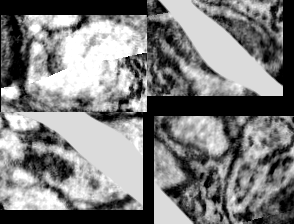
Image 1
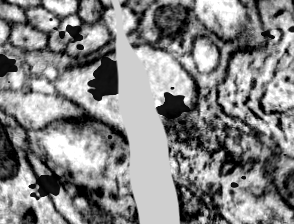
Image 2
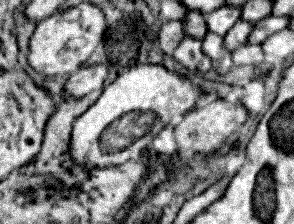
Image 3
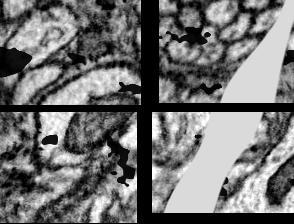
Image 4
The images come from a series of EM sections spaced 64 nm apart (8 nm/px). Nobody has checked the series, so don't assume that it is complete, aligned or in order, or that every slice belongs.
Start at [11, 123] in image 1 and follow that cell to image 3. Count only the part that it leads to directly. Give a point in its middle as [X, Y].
[250, 54]

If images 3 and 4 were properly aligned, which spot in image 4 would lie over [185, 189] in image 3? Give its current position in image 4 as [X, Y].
[175, 169]

